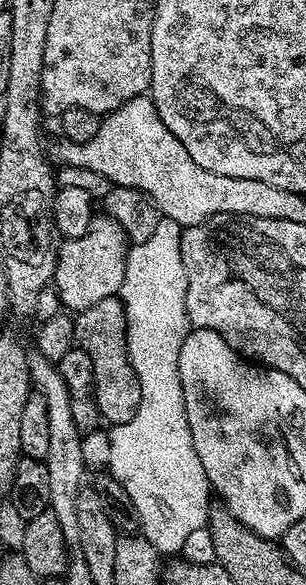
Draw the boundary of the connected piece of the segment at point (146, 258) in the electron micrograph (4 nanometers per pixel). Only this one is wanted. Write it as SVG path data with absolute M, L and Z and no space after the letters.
M165 218L159 219L156 230L144 242L129 249L124 270L120 299L126 305L126 349L132 370L140 378L140 410L132 422L115 424L109 429L110 462L108 471L113 479L127 491L137 516L141 535L151 549L181 553L184 542L194 531L207 527L212 507L212 489L200 466L196 446L192 446L192 430L188 430L188 414L184 410L184 394L180 386L180 346L192 330L186 295L188 278L180 254L183 225Z

